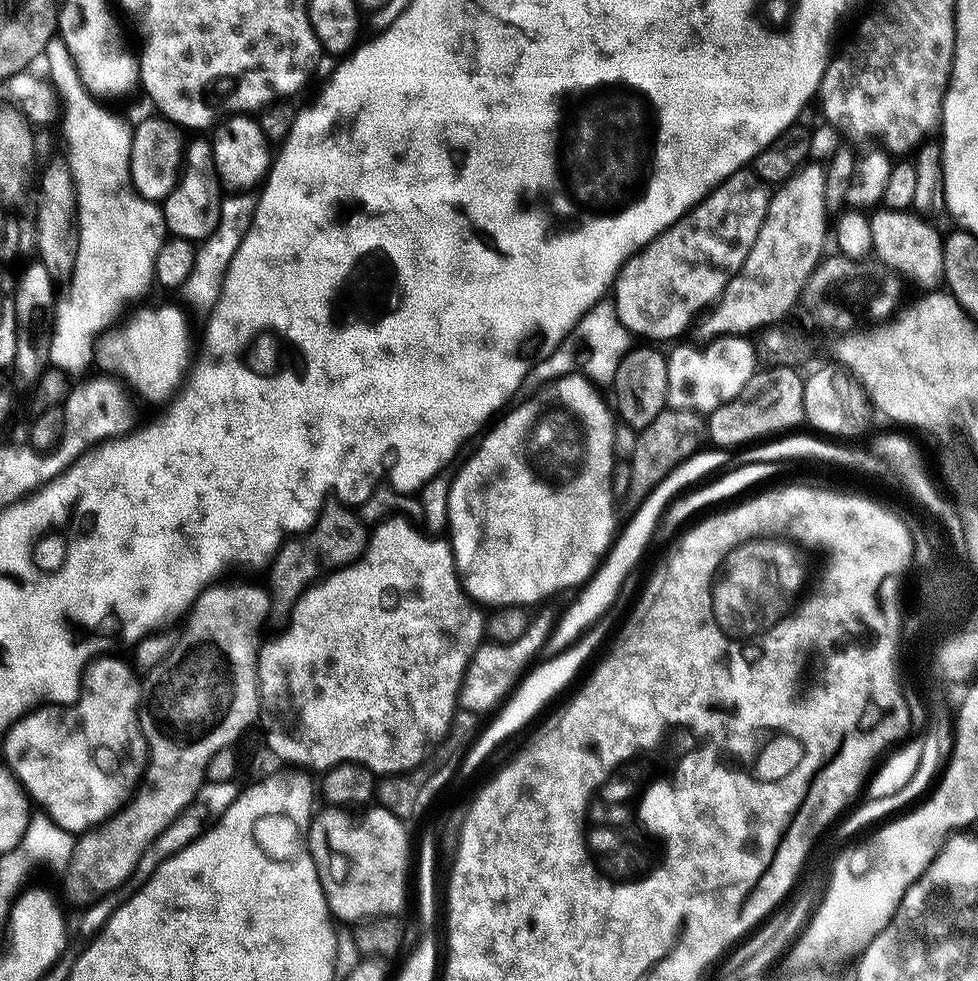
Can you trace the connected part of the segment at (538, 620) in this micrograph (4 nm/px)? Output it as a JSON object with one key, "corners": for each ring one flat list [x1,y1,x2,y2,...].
{"corners":[[541,607,540,613,534,616,534,626,529,626,526,634,522,634,522,638,516,639,509,644,494,644,491,642,481,643,477,648,475,654,470,658,470,662,464,671,464,677,460,682,460,693,458,695,458,704,465,712,474,712,483,714,483,712,495,713,508,700,509,696,513,693,513,689,521,681,525,673,528,672,530,665,533,663,532,658,535,658,541,653,541,648,547,642,548,636,552,632,557,622,557,613,552,613,550,609]]}

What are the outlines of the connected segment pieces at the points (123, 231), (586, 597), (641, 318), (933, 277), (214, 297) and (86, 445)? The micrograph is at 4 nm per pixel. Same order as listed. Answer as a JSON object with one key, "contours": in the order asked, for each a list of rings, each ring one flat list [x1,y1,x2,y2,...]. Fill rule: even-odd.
{"contours":[[[89,92,84,100,68,100,68,105,62,108,64,144,68,147,66,163,76,184,78,254,74,261,72,278,66,284,68,293,55,301,54,315,50,320,52,341,48,344,48,352,46,348,46,360,51,367,67,374,84,372,88,367,93,367,97,337,107,333,117,323,115,320,120,315,125,315,124,307,127,304,142,299,147,294,148,287,153,287,154,258,158,258,158,250,162,250,166,239,163,207,157,201,139,196,132,184,130,146,133,125,123,115,115,116,104,108,95,112,92,109,95,104,98,104,97,97]],[[664,478,660,480,654,490,643,495,633,509,634,514,613,539,612,546,605,553,604,559,597,565,591,579,577,591,577,597,565,605,565,609,570,612,570,639,573,642,606,614,605,611,615,602,624,580,643,556,656,528,659,529,669,504,679,495,677,490,666,492,666,484,670,484,670,482]],[[741,170,726,178,706,199,701,200,688,215,674,222,662,234,658,234,645,248,630,257,616,275,614,285,614,303,616,313,633,337,645,336,645,341,675,341,688,326,695,312,701,313,714,304,730,282,733,275,746,262,751,246,762,230,762,222,766,218,769,185,765,184,755,171]],[[876,210,871,213,870,216,870,234,872,235,872,251,874,253,875,259,880,259,882,263,885,264,888,268,893,268,894,271,897,272,895,275,897,277,905,276,908,280,913,280,914,283,920,287,920,290,936,290,941,287,942,281,944,279,943,272,943,244,944,241,942,239,941,234,935,232,934,229,931,228,930,225,927,224,927,219,924,219,921,215,918,215,915,211,905,210,903,212,894,212,891,210]],[[228,194,221,199,218,226,214,226,214,230,207,238,199,241,194,258,194,270,190,270,190,278,186,278,182,289,185,302,194,311,207,314,218,302,226,270,234,254,238,254,238,246,242,246,242,238,246,238,246,230,250,230,254,222,256,201,257,197,252,194]],[[100,375,104,376,96,376,93,380,78,385,77,388,75,385,62,404,64,432,54,448,54,455,57,456,57,469,67,468,69,464,73,464,79,456,95,448,97,444,133,431,132,404,128,401,129,393,126,391,125,385,111,375]]]}

